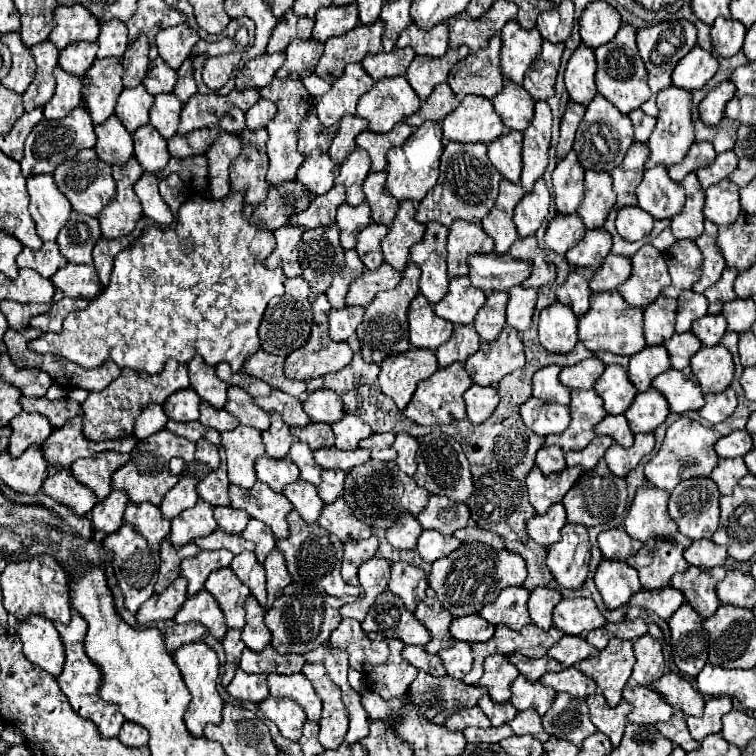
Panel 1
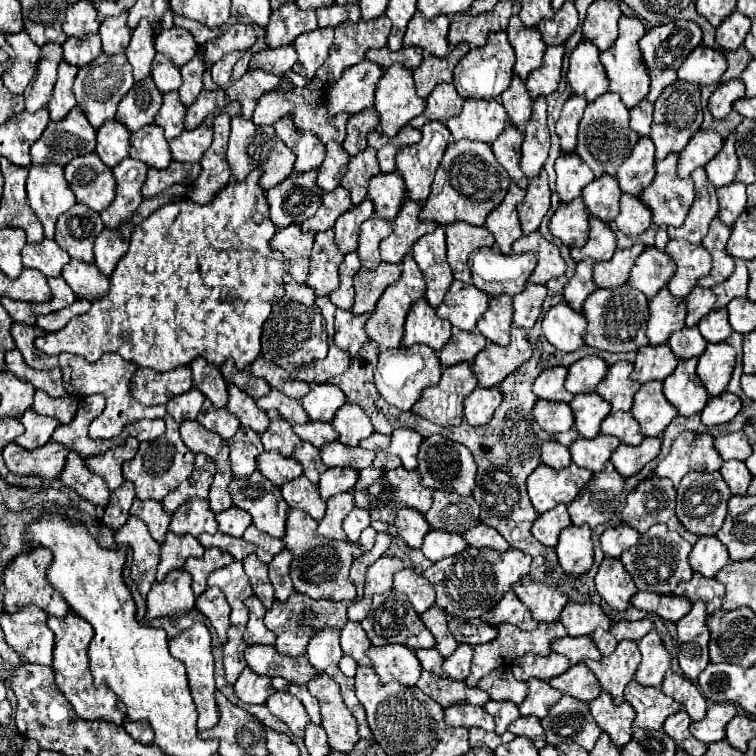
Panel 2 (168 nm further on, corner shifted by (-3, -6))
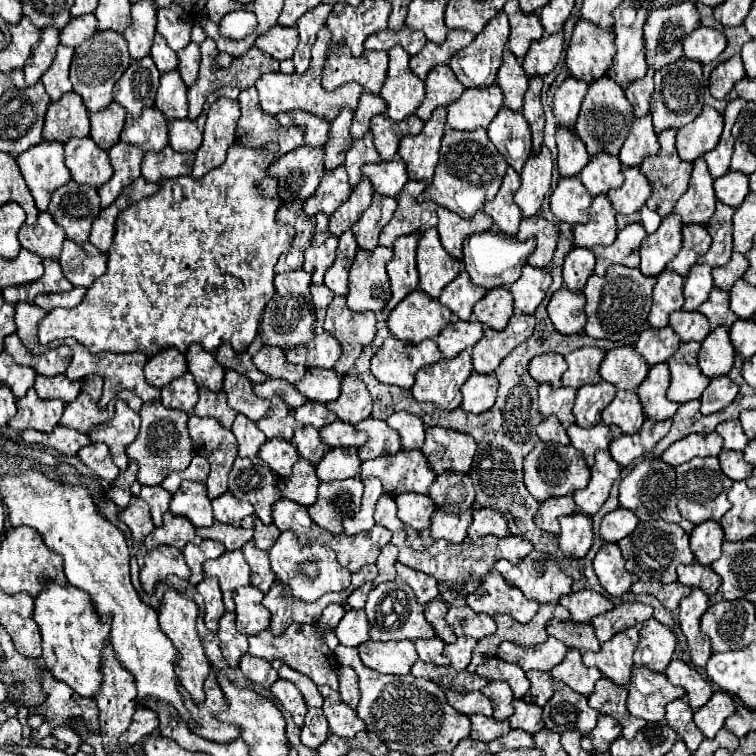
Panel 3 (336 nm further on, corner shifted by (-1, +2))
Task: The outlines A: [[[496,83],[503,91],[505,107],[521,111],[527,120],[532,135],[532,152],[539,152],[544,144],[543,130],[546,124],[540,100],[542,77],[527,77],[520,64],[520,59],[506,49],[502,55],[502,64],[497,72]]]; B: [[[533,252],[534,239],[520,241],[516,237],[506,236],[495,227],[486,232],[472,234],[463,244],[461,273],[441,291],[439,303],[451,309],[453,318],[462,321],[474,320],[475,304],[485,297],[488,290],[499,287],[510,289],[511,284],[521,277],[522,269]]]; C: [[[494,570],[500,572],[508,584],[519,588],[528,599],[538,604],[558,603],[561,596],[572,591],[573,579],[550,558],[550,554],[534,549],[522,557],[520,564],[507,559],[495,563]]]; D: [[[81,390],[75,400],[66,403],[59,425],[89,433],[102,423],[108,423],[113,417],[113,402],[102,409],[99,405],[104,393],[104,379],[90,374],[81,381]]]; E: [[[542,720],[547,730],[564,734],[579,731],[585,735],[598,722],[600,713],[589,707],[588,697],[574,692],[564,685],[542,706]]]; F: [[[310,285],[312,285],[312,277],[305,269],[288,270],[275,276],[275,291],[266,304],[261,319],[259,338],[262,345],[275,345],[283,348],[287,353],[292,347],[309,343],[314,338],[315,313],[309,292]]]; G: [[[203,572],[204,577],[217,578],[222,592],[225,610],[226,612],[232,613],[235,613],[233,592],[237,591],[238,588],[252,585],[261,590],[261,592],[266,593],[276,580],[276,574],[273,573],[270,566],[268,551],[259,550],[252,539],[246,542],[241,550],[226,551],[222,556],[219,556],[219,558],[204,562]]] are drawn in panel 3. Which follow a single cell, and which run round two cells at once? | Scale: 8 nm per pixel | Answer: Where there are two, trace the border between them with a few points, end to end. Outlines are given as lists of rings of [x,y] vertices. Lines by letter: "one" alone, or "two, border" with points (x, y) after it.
A: two, border (528, 77), (524, 94), (520, 110)
B: two, border (463, 267), (474, 283), (487, 290)
C: one
D: one
E: one
F: one
G: two, border (241, 550), (249, 568), (250, 584)

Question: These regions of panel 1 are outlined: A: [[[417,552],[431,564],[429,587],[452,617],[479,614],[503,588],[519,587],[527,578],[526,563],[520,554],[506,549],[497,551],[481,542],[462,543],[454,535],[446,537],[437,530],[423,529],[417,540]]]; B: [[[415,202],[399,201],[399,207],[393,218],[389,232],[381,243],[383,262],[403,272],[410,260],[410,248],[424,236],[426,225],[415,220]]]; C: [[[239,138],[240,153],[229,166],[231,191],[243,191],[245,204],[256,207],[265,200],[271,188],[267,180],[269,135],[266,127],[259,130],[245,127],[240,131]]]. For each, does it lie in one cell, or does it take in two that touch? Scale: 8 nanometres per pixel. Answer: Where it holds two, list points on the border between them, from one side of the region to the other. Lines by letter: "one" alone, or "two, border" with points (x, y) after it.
A: two, border (463, 543), (447, 554), (431, 564)
B: one
C: one

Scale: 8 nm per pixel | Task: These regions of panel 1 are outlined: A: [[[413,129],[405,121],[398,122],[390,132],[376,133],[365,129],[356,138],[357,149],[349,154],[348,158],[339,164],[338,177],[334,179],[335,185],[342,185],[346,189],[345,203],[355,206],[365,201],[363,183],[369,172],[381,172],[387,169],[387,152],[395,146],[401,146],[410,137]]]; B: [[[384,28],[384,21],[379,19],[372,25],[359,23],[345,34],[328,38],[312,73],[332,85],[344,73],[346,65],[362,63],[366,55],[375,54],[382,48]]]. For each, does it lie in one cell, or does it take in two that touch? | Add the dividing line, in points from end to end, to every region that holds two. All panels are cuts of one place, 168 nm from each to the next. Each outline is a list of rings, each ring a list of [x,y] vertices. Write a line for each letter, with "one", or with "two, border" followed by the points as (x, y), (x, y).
A: two, border (357, 149), (361, 148), (368, 155), (371, 171)
B: one

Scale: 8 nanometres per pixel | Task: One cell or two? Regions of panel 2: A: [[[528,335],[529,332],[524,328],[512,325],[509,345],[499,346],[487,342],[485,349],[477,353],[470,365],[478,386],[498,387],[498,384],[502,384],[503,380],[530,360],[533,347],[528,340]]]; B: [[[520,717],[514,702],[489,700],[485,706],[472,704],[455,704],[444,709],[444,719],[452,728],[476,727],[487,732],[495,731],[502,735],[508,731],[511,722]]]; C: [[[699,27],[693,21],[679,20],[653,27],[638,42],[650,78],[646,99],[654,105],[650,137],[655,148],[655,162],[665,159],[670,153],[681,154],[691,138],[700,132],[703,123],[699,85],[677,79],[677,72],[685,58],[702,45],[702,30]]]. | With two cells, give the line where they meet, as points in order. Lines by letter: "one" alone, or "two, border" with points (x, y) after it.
A: one
B: two, border (481, 707), (493, 718), (494, 730)
C: two, border (677, 81), (667, 85), (658, 95), (654, 104)

